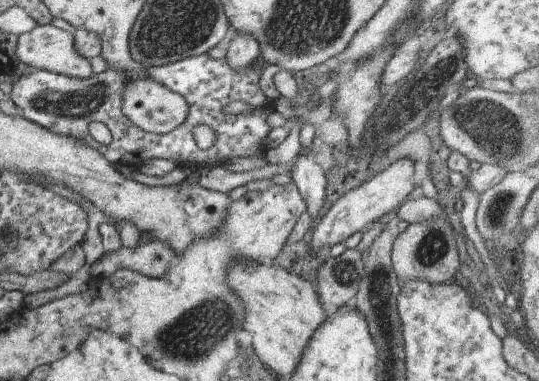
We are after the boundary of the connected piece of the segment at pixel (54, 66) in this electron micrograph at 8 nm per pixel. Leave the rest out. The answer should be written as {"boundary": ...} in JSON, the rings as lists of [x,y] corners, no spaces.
{"boundary":[[[35,25],[30,31],[16,35],[16,53],[23,64],[34,69],[63,75],[74,79],[86,79],[92,75],[89,61],[74,49],[74,36],[53,25]]]}

